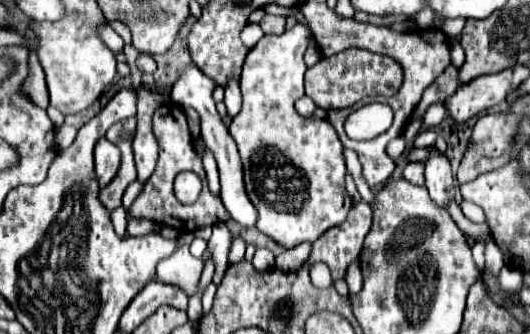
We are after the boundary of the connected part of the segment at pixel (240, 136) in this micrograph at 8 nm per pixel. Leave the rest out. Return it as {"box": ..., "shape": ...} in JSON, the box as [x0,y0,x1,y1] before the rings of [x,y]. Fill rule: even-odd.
{"box":[230,24,352,248],"shape":[[[296,24],[282,36],[264,36],[250,50],[240,78],[240,92],[244,98],[242,110],[232,118],[230,124],[230,136],[238,144],[244,164],[246,192],[258,210],[256,228],[284,248],[294,248],[302,242],[314,242],[328,228],[344,222],[348,210],[352,208],[352,200],[346,192],[344,146],[334,126],[328,120],[308,120],[294,110],[294,102],[304,96],[304,52],[308,48],[310,36],[312,34],[304,24]],[[270,190],[274,194],[274,202],[264,198]]]}

